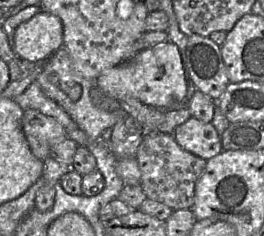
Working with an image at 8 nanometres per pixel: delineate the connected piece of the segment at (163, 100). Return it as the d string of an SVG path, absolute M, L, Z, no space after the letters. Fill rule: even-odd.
M171 41L137 52L129 60L106 69L97 78L97 86L107 96L122 99L132 97L157 109L182 104L187 95L187 81L182 54Z

